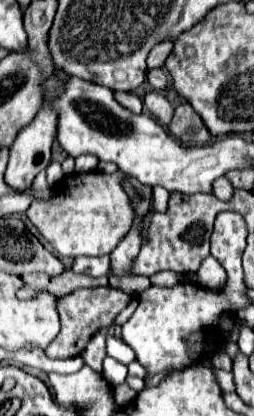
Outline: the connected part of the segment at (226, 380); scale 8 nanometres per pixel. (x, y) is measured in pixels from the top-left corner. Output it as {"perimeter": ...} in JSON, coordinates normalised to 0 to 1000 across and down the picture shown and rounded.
{"perimeter":[[[850,887],[850,911],[858,911],[866,930],[874,930],[890,945],[929,940],[929,930],[921,930],[921,901],[913,901],[906,892],[866,892],[866,887]]]}

